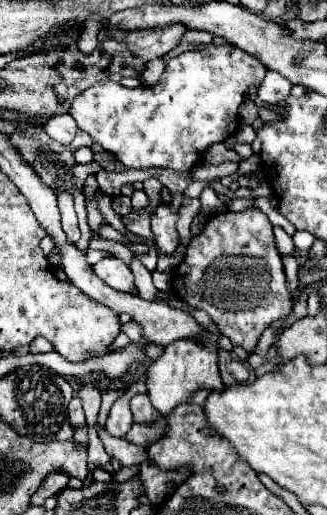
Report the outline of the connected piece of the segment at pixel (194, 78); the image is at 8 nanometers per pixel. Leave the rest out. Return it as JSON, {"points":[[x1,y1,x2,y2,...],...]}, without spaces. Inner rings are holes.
{"points":[[200,43,196,49,168,59,166,71,162,73,162,79,156,83,156,87,140,85,136,89,128,89,114,81,96,83,74,99,70,115,82,131,86,131,104,151,112,153,128,169,168,167,174,171,186,171,202,159,200,153,204,153,212,143,220,143,236,133,238,107,244,103,248,87,260,85,266,73,266,67,262,67,254,55,230,43]]}

